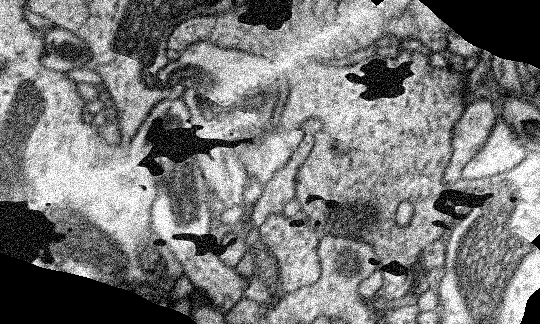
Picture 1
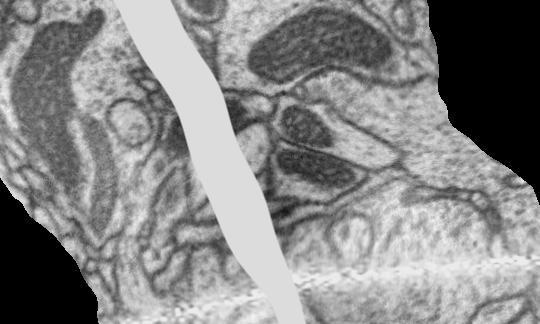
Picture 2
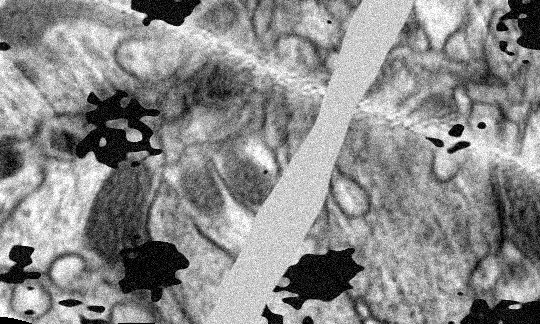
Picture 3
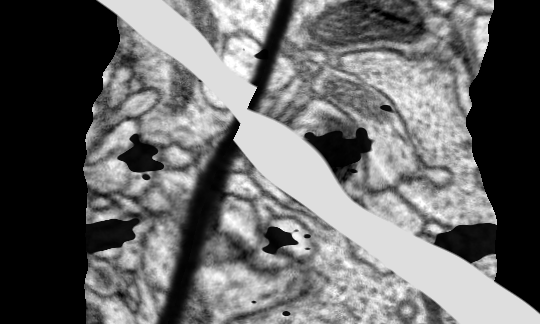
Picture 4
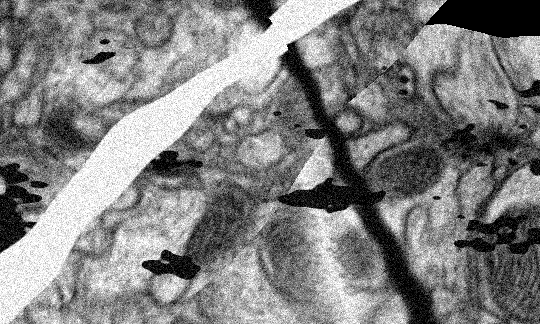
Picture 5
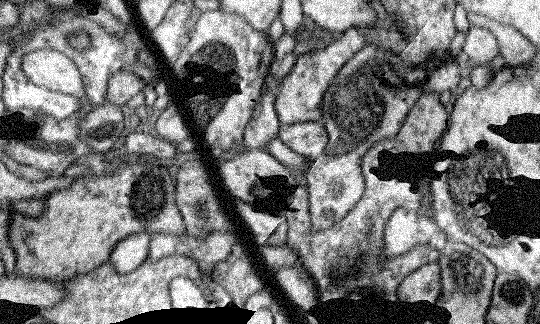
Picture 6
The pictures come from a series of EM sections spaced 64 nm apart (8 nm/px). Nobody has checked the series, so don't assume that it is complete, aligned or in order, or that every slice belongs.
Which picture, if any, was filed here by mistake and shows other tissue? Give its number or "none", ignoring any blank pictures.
none

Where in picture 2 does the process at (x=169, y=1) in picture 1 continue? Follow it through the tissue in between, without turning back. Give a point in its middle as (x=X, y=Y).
(x=285, y=23)

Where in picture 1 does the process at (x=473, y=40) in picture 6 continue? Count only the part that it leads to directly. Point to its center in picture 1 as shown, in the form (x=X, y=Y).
(x=428, y=321)

